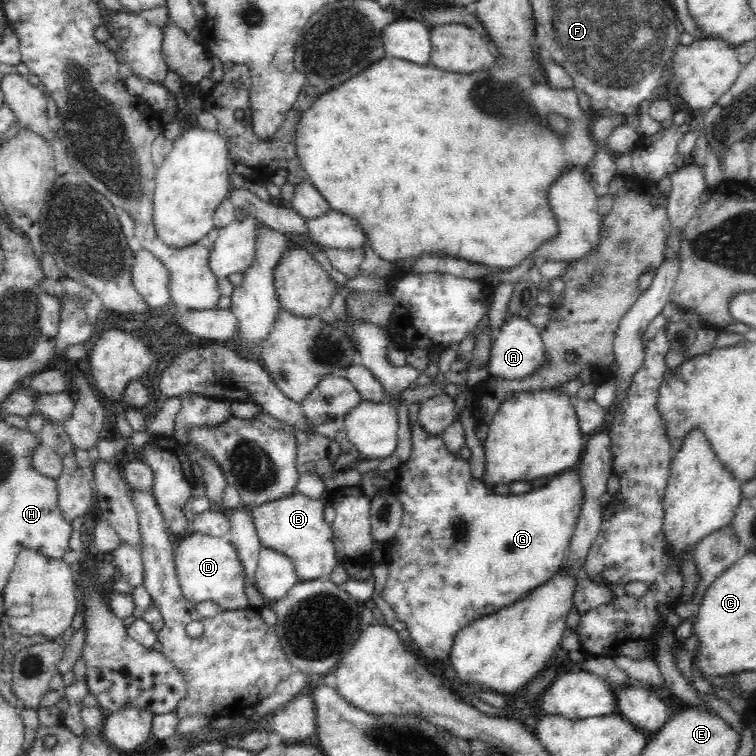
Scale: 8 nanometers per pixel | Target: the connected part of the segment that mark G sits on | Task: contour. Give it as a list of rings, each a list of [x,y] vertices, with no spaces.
[[[418,420],[411,424],[412,449],[408,461],[398,466],[398,479],[393,484],[396,494],[402,501],[402,522],[398,526],[398,532],[385,543],[388,567],[388,576],[383,592],[380,594],[388,604],[390,604],[396,620],[404,622],[406,629],[410,632],[410,638],[416,643],[416,646],[431,659],[446,658],[453,646],[454,637],[461,631],[464,626],[473,623],[474,620],[482,618],[489,614],[494,614],[498,610],[510,604],[518,602],[527,596],[534,588],[546,584],[562,566],[564,556],[566,556],[566,548],[570,546],[578,515],[580,514],[580,505],[583,499],[583,488],[580,484],[579,472],[575,468],[570,468],[554,478],[548,478],[549,482],[542,488],[532,489],[520,495],[513,493],[507,495],[498,495],[488,488],[482,479],[472,477],[470,473],[470,465],[468,460],[464,460],[458,452],[450,452],[446,449],[441,435],[430,435],[428,431],[424,431],[424,427],[420,425]]]

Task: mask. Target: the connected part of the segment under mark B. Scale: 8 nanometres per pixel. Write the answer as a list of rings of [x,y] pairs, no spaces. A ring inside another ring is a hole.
[[[295,492],[292,496],[246,509],[250,510],[262,546],[291,558],[298,578],[306,581],[329,577],[336,566],[332,525],[324,521],[326,505],[319,499],[314,500]]]

